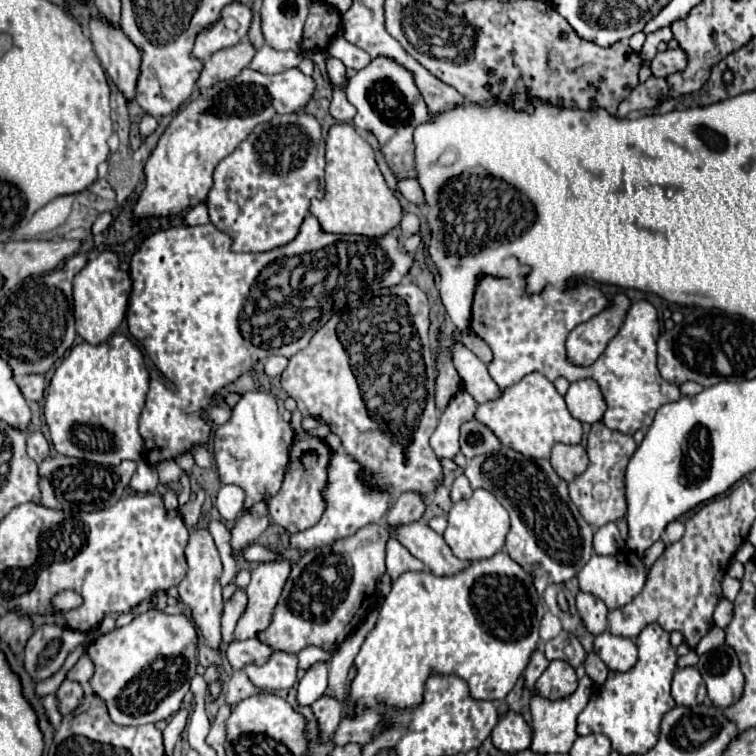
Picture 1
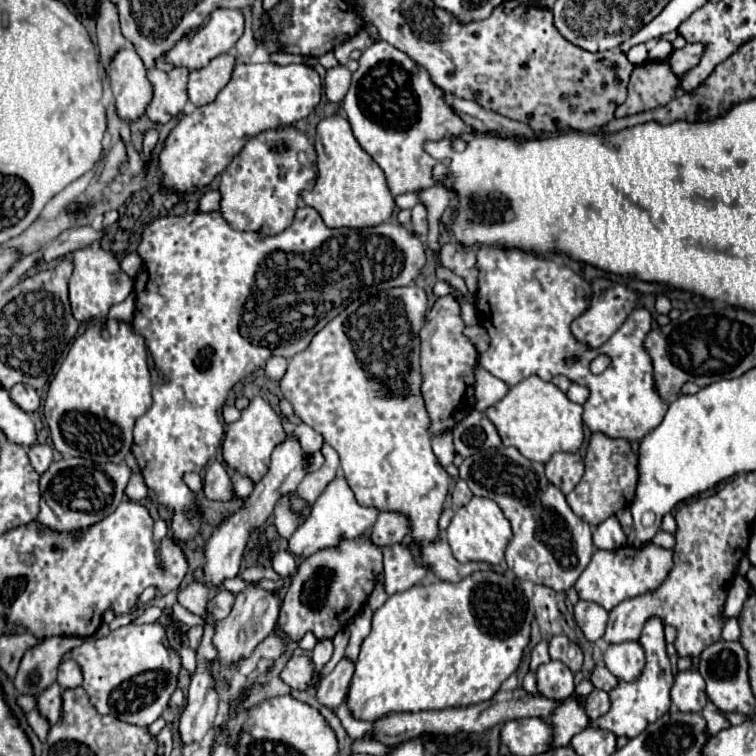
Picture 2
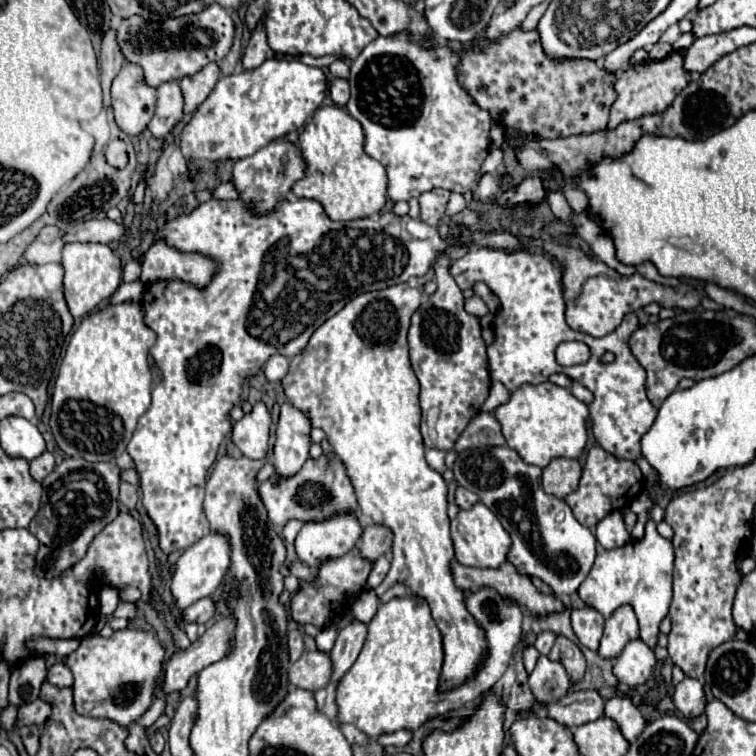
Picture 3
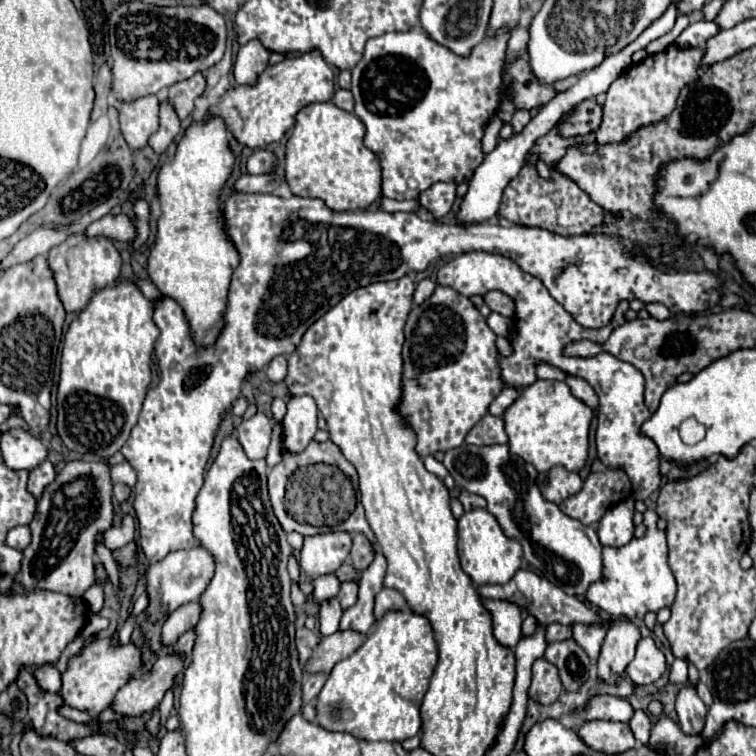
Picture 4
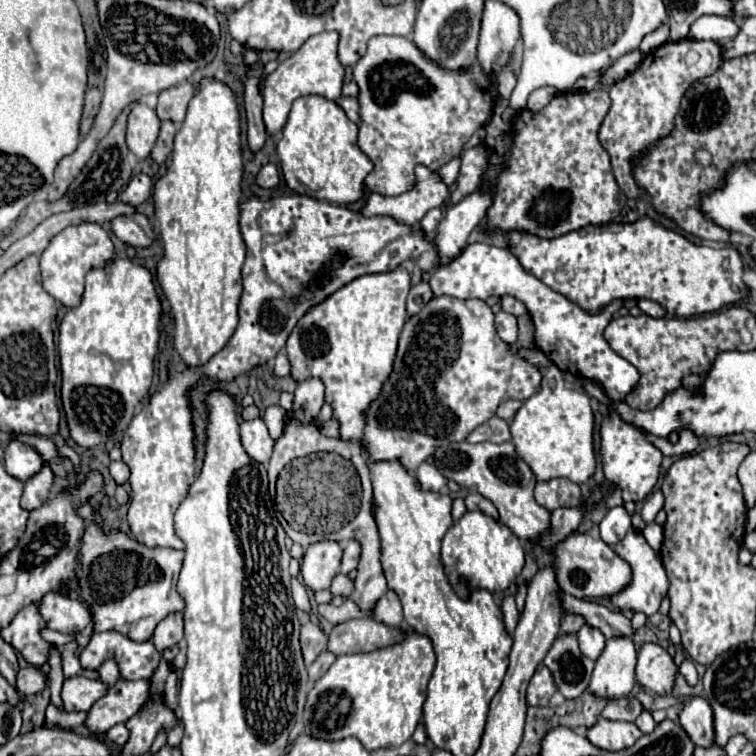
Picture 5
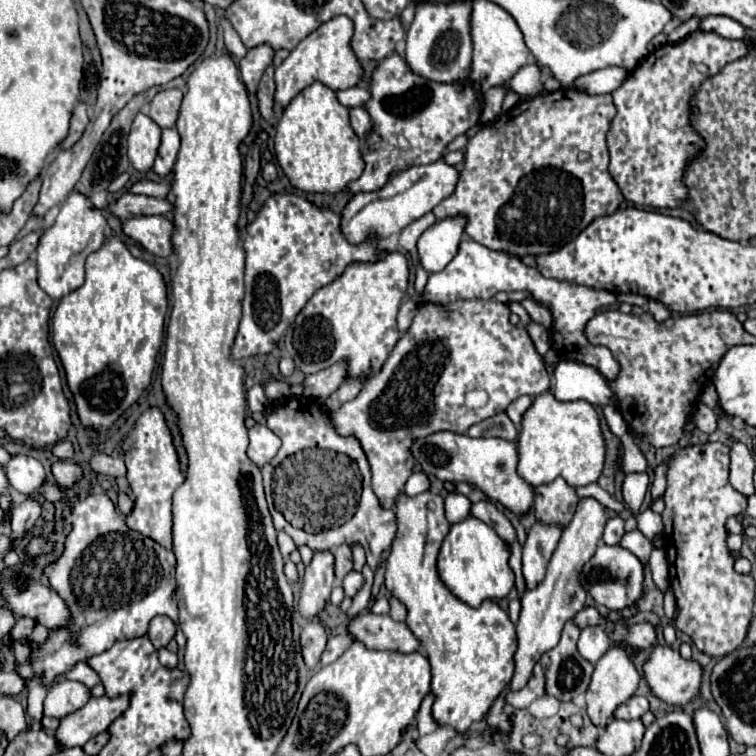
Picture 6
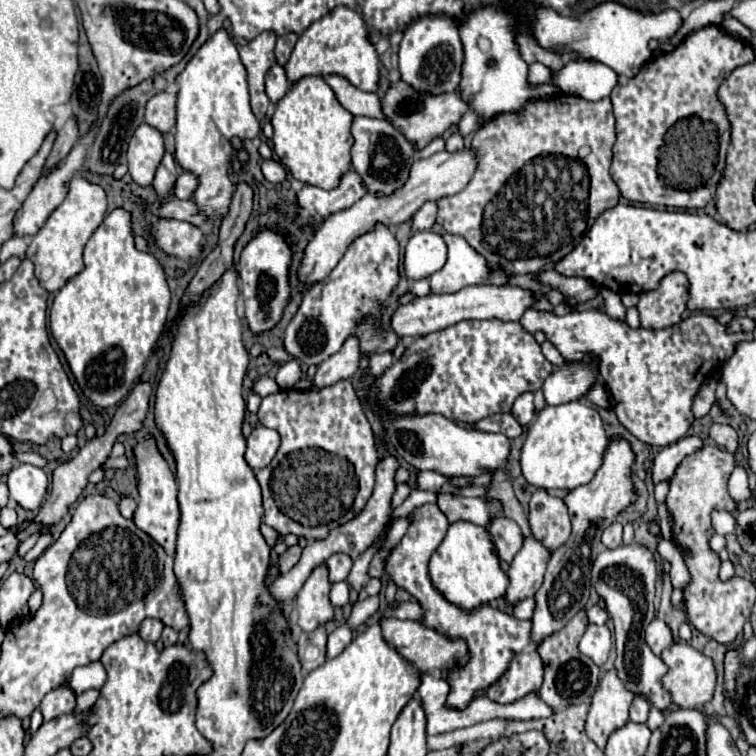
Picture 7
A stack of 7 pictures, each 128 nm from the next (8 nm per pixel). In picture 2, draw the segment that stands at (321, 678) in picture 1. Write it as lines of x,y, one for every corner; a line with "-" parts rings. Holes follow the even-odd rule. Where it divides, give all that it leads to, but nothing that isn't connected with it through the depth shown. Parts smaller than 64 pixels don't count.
318,640
316,642
316,646
314,646
314,650
312,650
312,662
314,662
314,668
316,668
316,676
314,676
314,680
312,680
312,686
314,686
314,682
318,680
318,674
320,674
320,670
324,668
324,664
330,660
330,656
332,656
332,640

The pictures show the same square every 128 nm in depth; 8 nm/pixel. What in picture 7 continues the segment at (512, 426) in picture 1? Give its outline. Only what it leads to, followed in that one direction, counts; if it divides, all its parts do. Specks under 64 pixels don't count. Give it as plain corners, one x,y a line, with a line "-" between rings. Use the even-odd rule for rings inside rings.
580,400
560,406
544,406
526,434
520,456
522,474
536,488
578,488
594,478
596,470
600,468
600,456
606,442
608,438
596,408
586,406

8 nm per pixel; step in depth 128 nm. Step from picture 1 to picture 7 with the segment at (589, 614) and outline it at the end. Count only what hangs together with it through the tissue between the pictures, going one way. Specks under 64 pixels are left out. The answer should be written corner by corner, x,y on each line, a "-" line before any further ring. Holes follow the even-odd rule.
588,624
586,632
580,640
580,652
584,656
588,656
594,664
602,666
608,660
610,646
612,646
612,634
610,634
608,626

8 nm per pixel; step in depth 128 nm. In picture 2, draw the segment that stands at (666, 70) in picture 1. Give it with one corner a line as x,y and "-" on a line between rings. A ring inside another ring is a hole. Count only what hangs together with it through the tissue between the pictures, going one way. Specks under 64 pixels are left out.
700,42
686,44
682,50
674,50
672,56
668,58
668,62
678,76
684,76
690,68
698,66
702,54
704,54
704,44
700,44

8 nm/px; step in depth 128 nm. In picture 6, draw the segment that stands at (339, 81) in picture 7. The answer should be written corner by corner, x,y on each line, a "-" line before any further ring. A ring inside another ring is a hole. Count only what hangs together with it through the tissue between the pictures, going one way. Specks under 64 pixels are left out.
354,86
354,88
348,88
348,90
338,90
336,98
346,108
358,108
358,106
364,106
370,100
370,92
360,88
360,86

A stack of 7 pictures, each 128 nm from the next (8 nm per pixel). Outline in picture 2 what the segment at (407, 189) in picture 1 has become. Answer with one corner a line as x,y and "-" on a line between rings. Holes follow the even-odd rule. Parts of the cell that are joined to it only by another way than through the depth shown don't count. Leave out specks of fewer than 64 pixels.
432,186
432,188
424,190
424,192
418,192
418,196
420,196
420,202
424,202
426,208
428,208
430,232
428,232
426,244
432,250
436,262
440,262
438,260
438,250
440,250
440,244
438,244
438,224
440,224
440,216
446,210
446,206
458,196
458,192
450,190
446,186

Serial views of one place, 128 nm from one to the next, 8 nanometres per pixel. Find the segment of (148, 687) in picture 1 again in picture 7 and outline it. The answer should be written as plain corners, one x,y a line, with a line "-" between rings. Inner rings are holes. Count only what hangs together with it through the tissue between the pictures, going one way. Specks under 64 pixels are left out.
60,686
42,698
40,710
44,720
54,720
62,714
70,714
74,710
74,704
76,704
76,696
72,694
70,686

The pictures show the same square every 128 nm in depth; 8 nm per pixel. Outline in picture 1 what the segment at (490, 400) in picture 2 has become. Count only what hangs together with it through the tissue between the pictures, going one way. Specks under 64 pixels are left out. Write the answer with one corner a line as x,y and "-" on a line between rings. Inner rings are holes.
458,342
456,348
452,348
452,354
454,354
454,366
462,376
464,390
476,400
476,404
496,400
502,394
500,386
490,378
486,364
474,352
470,352
462,342

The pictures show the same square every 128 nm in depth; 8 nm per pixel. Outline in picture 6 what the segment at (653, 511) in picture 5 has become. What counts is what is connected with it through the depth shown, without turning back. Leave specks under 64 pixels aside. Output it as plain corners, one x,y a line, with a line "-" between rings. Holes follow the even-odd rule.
668,460
654,468
654,480
652,480
652,486
650,486
652,498
658,498
658,496
664,494
664,488
666,488
666,470
668,470

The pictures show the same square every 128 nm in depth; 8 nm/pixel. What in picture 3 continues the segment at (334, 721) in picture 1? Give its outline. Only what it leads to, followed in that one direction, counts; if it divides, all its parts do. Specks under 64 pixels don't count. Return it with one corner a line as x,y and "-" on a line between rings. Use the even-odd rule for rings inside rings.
352,620
348,626
344,626
338,632
336,644
332,648
332,662
334,662
332,680
334,682
338,682
340,676
344,676
344,672
354,664
356,656
362,650
364,640
366,640
366,630
368,630
368,626
364,622

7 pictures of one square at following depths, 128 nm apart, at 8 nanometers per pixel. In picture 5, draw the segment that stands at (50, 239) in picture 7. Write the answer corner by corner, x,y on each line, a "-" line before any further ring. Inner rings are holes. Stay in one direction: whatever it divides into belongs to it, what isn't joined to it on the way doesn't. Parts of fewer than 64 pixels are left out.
84,222
78,226
66,226
60,234
56,234
50,240
48,248
40,256
44,290
54,300
62,302
66,308
72,308
72,304
80,304
86,272
100,264
108,264
108,260
112,260
112,258
114,258
114,244
112,244
108,232
100,224

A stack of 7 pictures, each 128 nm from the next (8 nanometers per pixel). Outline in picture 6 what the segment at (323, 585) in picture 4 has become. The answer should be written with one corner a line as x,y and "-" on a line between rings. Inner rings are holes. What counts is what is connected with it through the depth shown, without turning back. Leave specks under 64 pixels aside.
350,572
346,578
344,578
344,582
342,582
342,586
344,586
344,590
346,590
346,596
354,596
360,588
362,588
362,584
364,584
364,576
362,576
362,572

